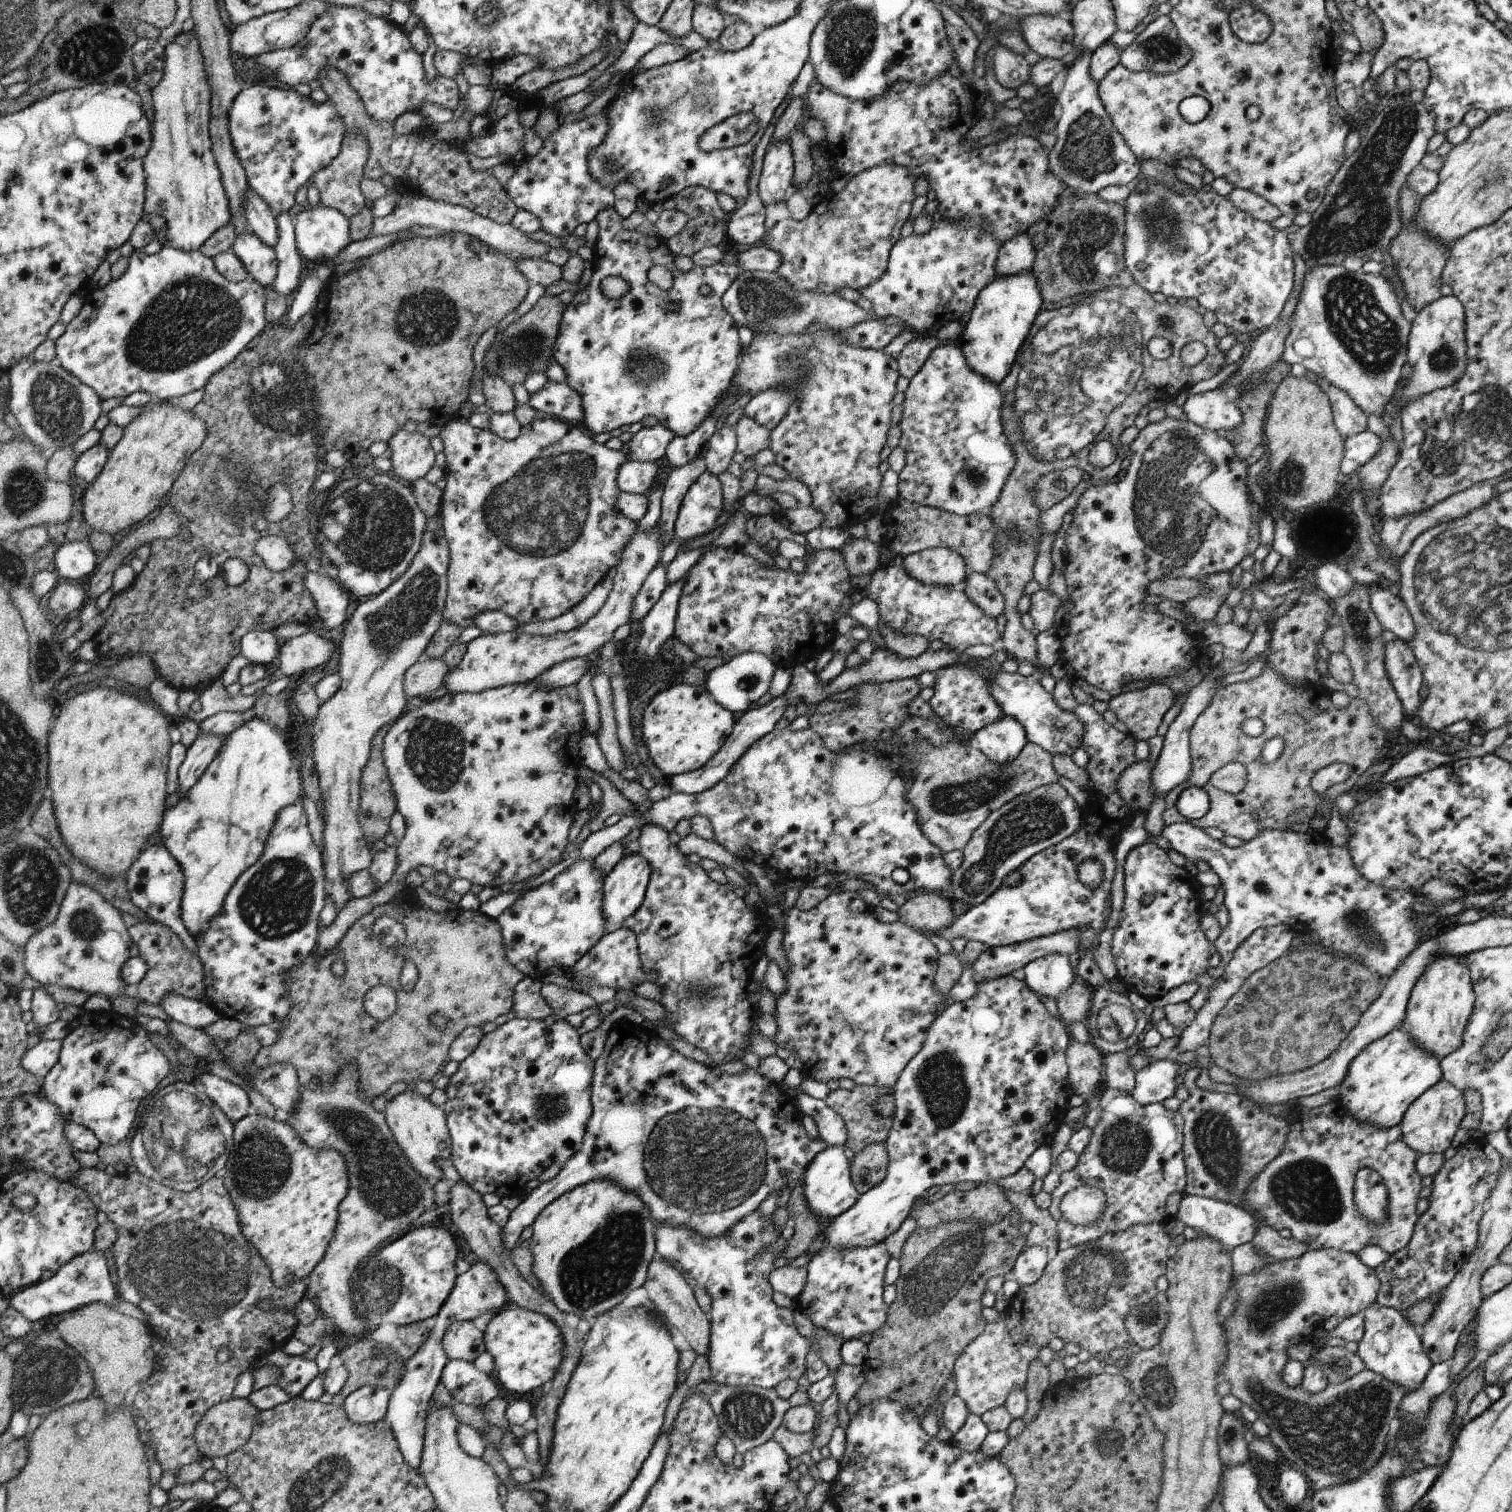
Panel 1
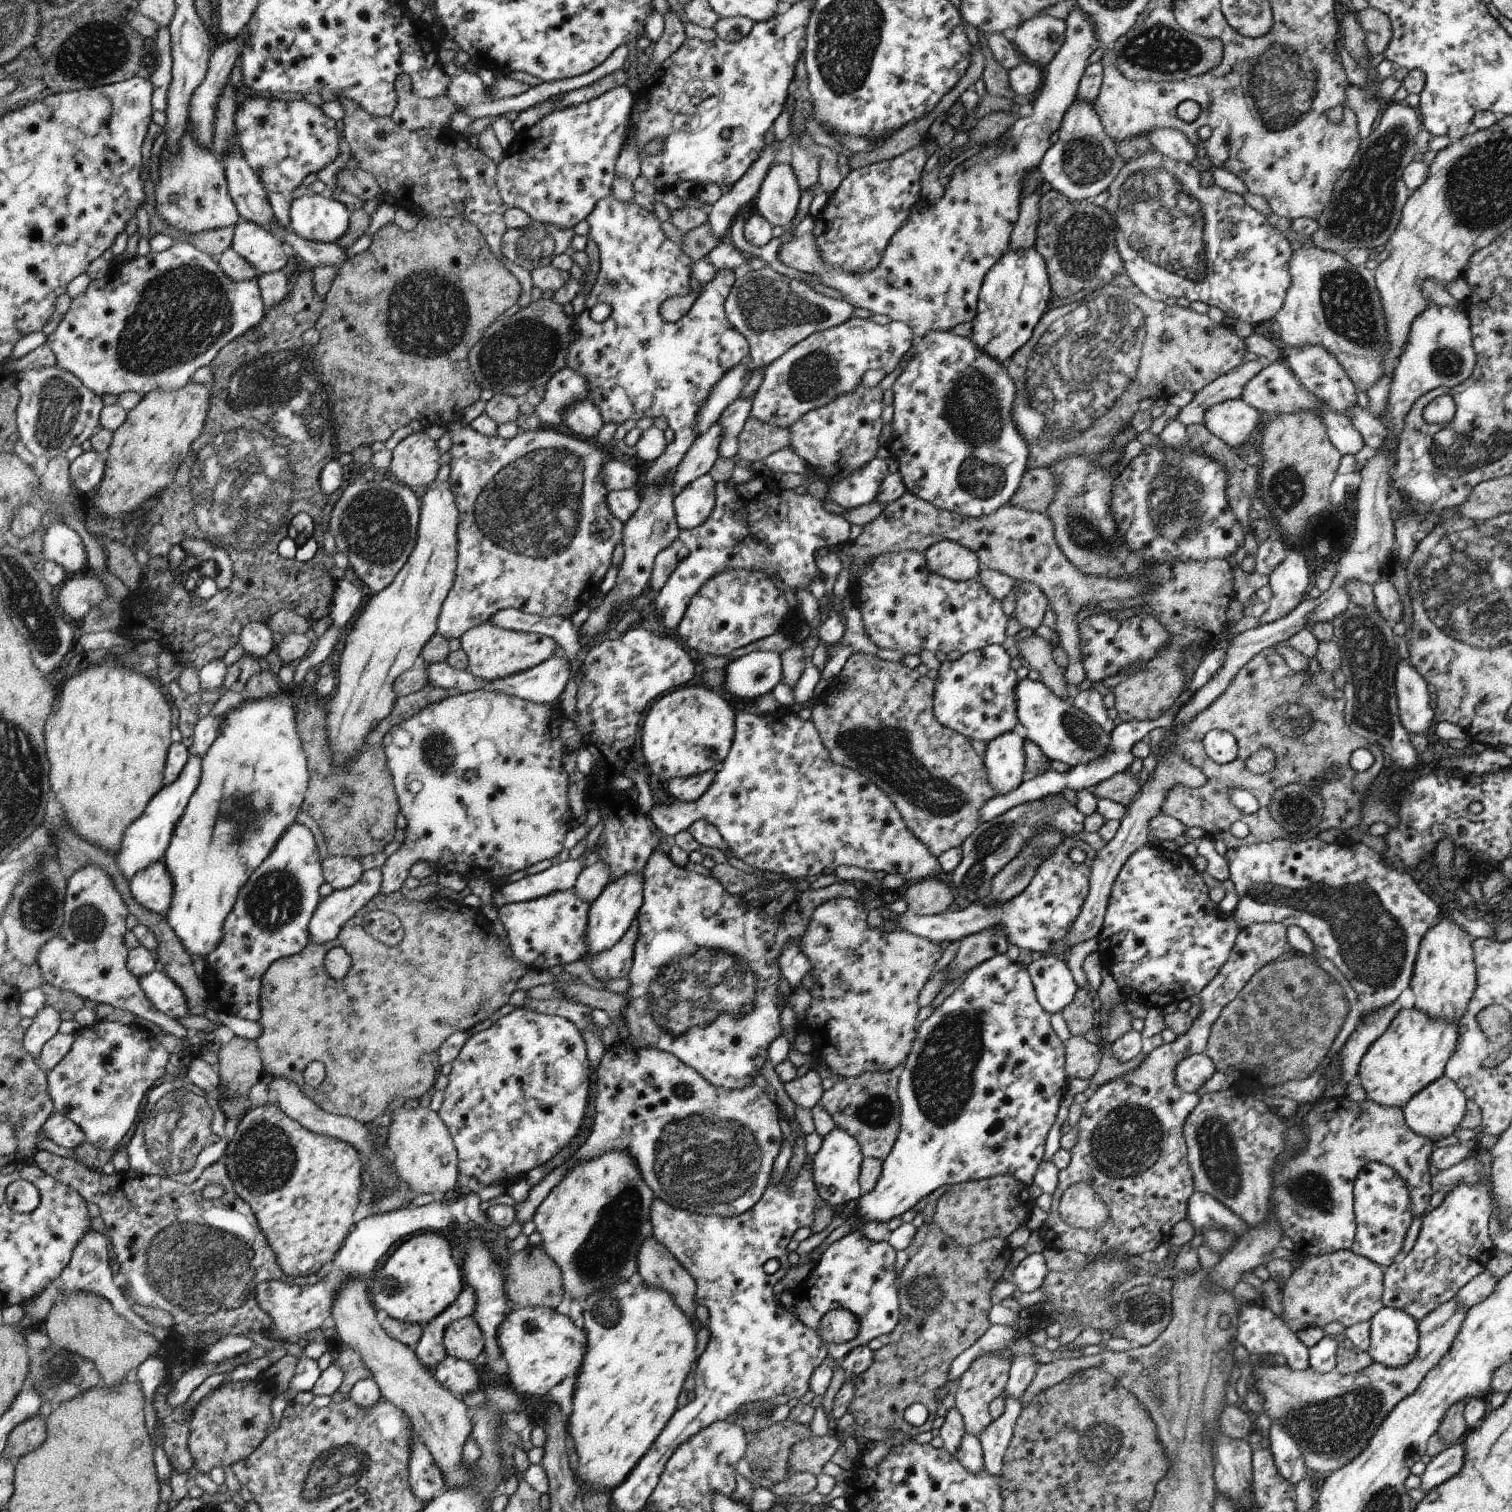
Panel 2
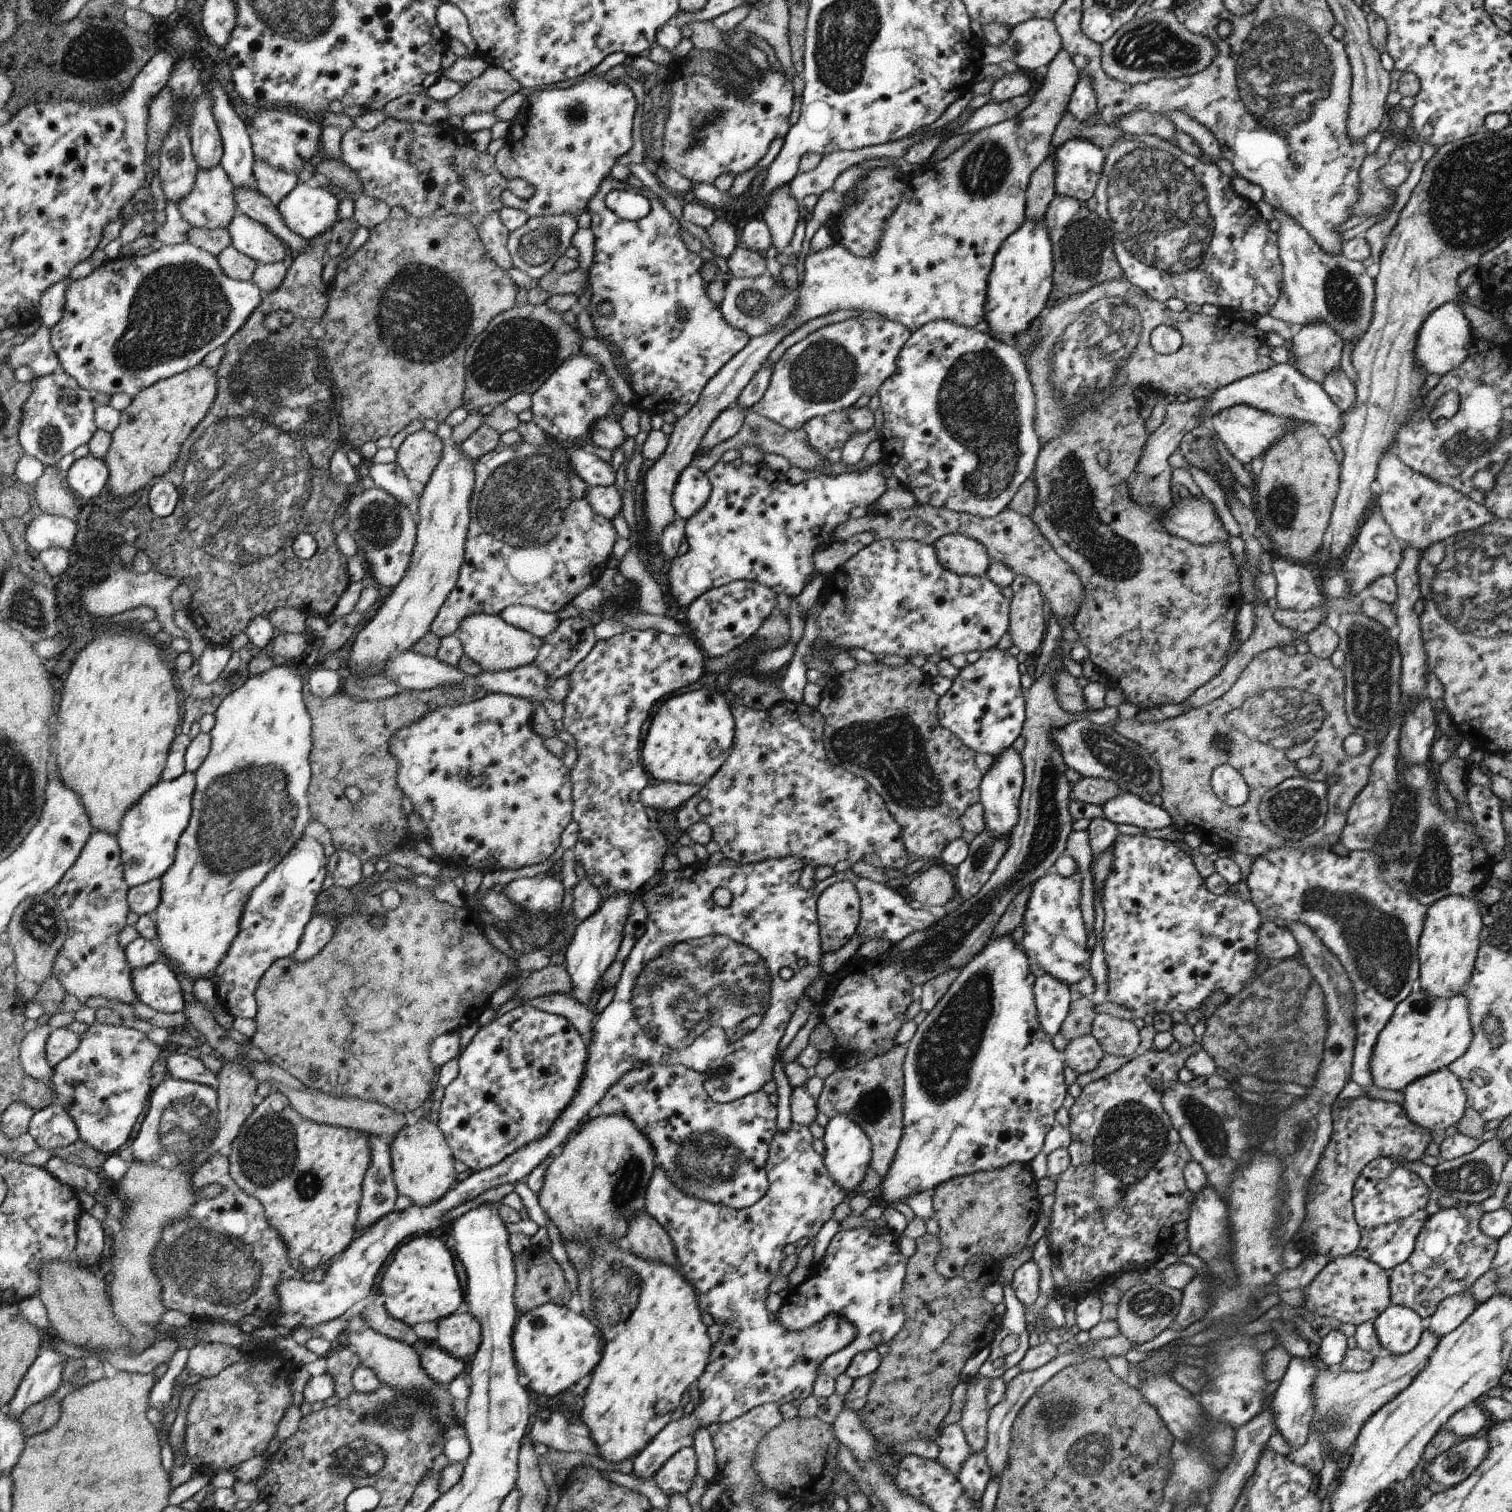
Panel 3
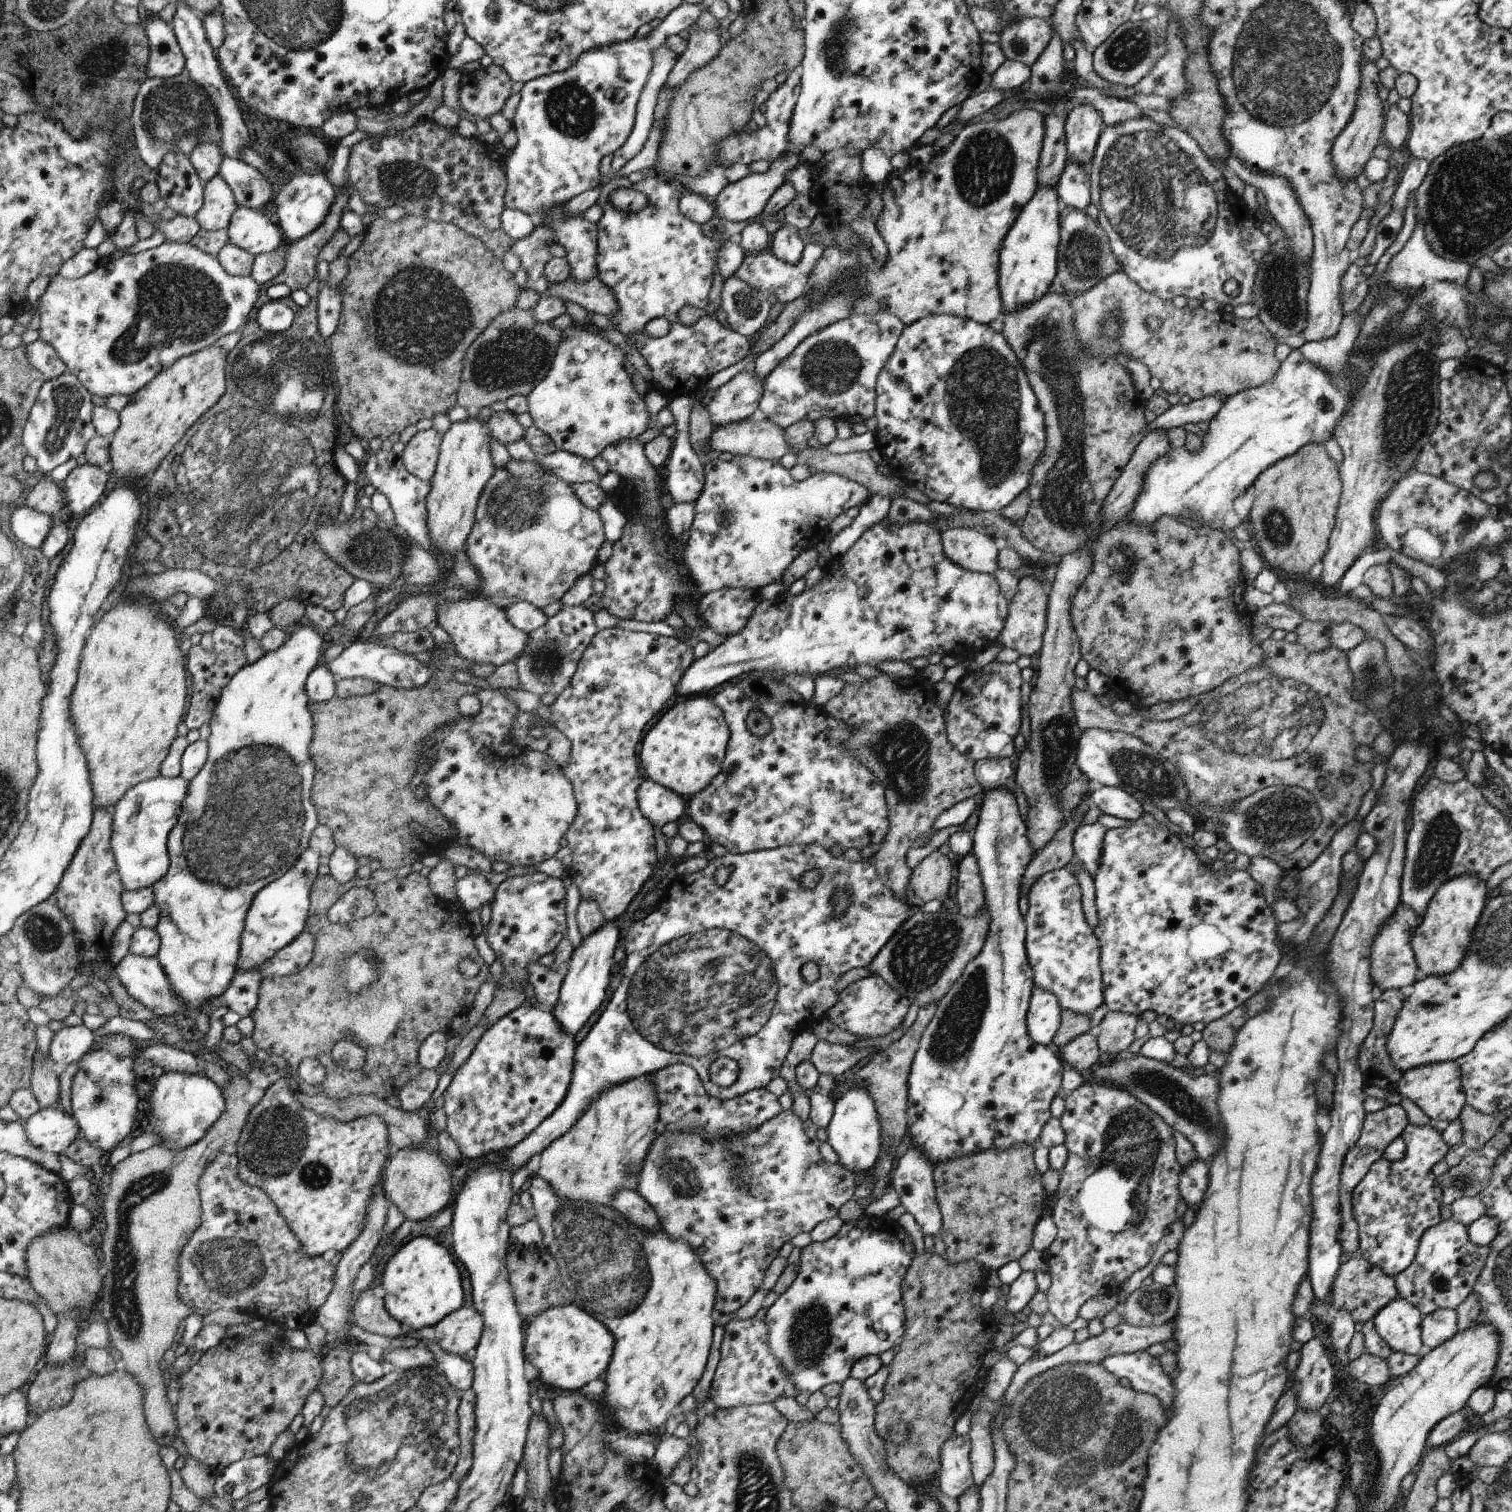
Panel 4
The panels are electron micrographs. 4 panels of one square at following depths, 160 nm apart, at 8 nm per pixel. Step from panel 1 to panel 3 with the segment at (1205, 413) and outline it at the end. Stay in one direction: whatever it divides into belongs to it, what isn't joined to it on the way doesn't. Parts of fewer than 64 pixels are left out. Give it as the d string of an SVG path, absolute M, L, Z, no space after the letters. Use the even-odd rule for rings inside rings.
M1234 405L1230 408L1221 410L1214 415L1209 423L1215 431L1215 434L1226 442L1229 452L1234 454L1245 468L1250 470L1250 462L1256 456L1263 456L1265 450L1274 444L1284 433L1293 429L1298 421L1294 419L1285 419L1276 415L1262 412L1250 405Z

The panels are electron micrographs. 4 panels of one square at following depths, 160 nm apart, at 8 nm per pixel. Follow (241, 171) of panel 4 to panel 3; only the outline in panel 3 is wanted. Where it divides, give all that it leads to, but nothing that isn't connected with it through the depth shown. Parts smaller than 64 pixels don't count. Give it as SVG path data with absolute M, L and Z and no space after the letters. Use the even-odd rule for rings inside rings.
M238 189L236 190L237 215L246 215L257 219L258 222L269 226L279 239L282 239L295 254L303 253L311 244L303 236L292 232L287 227L283 216L280 214L277 206L274 206L268 197L265 197L260 191Z

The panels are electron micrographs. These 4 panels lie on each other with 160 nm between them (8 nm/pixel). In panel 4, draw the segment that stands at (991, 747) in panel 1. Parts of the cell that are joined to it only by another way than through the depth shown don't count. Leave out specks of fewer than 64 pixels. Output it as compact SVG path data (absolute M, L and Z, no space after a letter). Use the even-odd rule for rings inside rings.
M1008 787L985 789L978 818L972 831L973 853L978 859L987 900L985 907L990 914L989 935L980 954L964 968L962 976L937 1003L934 1017L920 1036L920 1048L914 1054L908 1076L908 1134L911 1144L918 1146L934 1165L990 1148L1028 1144L1037 1147L1038 1136L1051 1118L1051 1102L1062 1087L1065 1066L1053 1046L1036 1044L1030 1039L1026 1026L1034 982L1025 950L1025 918L1020 913L1019 900L1022 876L1034 858L1034 850L1014 793Z

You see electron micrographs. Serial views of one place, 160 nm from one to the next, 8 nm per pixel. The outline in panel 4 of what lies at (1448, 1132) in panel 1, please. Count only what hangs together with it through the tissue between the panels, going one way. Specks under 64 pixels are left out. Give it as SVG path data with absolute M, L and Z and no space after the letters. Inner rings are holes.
M1454 1060L1426 1064L1406 1070L1397 1085L1397 1091L1418 1105L1431 1120L1444 1120L1449 1123L1457 1120L1462 1108L1467 1104L1461 1082L1460 1066Z

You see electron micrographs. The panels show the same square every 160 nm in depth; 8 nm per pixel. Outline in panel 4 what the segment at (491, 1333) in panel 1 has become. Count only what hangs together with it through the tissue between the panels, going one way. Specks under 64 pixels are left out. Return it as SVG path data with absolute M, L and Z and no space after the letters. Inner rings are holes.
M571 1302L543 1310L526 1326L526 1360L540 1372L537 1383L568 1392L580 1392L592 1380L606 1374L613 1360L613 1333L589 1312Z

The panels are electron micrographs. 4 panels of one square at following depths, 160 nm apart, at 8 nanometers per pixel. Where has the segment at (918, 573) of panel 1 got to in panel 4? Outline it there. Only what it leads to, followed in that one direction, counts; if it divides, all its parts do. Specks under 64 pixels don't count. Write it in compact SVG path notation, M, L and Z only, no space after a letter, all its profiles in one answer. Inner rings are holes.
M954 527L941 532L944 552L964 570L993 574L998 570L1001 544L974 527Z

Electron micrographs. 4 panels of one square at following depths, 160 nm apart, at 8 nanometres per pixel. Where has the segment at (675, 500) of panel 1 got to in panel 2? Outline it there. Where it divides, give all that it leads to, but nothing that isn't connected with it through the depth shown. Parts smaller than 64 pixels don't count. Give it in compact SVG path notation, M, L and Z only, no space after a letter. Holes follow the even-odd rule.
M716 422L705 433L700 434L692 446L689 446L684 458L673 472L671 489L674 496L680 494L685 486L697 478L710 472L710 468L719 457L721 432L721 426Z

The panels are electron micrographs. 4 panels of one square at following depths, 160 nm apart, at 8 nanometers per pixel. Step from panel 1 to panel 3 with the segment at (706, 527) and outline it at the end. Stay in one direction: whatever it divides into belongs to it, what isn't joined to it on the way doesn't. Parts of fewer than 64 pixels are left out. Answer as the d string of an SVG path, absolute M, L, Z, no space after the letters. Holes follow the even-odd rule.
M692 464L683 471L672 498L676 518L688 521L705 508L711 497L710 483L708 474Z

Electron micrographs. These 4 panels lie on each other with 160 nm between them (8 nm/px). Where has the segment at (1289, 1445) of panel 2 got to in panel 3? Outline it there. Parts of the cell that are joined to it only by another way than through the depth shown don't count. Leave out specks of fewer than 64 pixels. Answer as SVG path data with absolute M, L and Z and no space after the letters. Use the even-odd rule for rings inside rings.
M1292 1357L1286 1374L1281 1378L1278 1389L1273 1392L1266 1406L1273 1413L1277 1432L1284 1436L1284 1440L1291 1446L1291 1452L1302 1448L1306 1444L1309 1428L1314 1414L1313 1382L1319 1362L1315 1358L1297 1359Z

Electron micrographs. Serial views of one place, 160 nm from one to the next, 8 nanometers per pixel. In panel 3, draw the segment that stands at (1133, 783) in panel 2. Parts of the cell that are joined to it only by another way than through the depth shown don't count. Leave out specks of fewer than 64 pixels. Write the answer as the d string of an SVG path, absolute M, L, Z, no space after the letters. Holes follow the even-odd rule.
M1081 777L1071 789L1071 800L1084 802L1084 804L1097 804L1101 807L1122 793L1114 779L1100 777Z

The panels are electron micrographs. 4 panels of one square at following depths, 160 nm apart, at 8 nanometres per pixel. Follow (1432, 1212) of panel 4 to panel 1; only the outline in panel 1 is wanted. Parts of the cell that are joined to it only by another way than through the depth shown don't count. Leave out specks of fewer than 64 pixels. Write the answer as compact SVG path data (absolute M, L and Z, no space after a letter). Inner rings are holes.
M1361 1168L1355 1178L1353 1202L1368 1222L1383 1223L1386 1218L1387 1188L1382 1177L1369 1168Z

